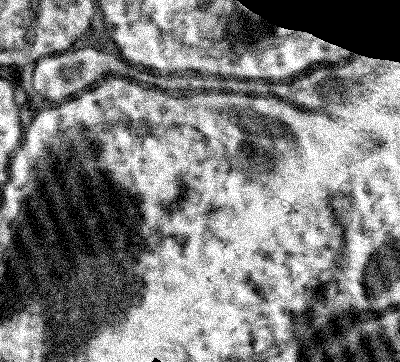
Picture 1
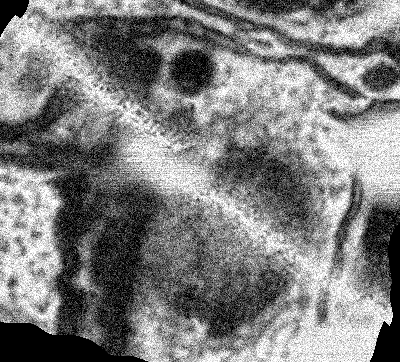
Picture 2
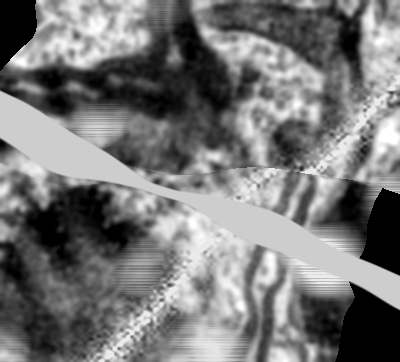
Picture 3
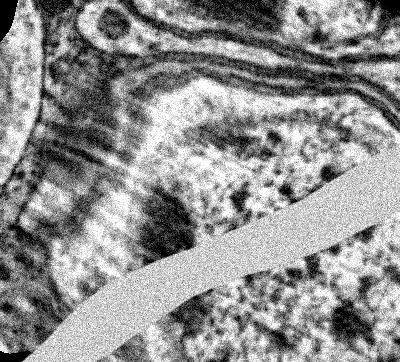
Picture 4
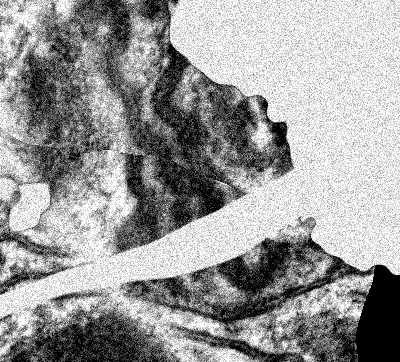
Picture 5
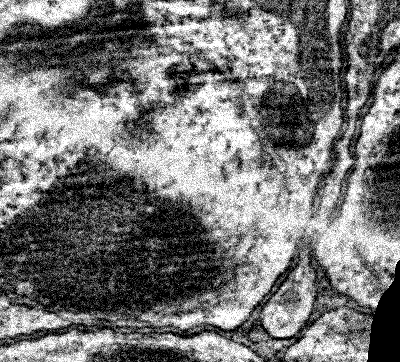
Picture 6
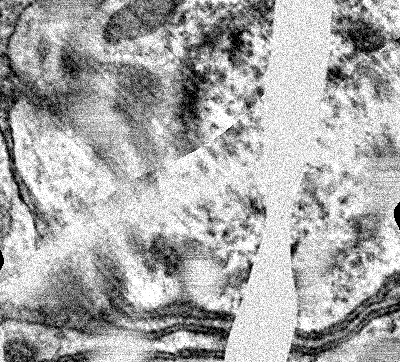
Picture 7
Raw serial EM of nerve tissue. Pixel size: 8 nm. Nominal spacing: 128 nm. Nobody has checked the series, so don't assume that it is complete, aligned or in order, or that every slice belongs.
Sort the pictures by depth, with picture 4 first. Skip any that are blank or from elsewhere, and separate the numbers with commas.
4, 7, 5, 2, 3, 6, 1

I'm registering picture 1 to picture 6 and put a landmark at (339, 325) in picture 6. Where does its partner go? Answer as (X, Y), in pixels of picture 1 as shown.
(63, 20)

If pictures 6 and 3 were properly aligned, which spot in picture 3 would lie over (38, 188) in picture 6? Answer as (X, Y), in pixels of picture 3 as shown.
(16, 247)

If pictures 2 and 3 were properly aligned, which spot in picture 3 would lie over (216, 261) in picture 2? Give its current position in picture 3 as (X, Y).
(53, 276)

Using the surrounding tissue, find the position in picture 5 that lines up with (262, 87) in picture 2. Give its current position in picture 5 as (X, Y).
(110, 240)

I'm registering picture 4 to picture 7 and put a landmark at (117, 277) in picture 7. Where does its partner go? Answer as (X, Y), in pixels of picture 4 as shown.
(194, 116)

